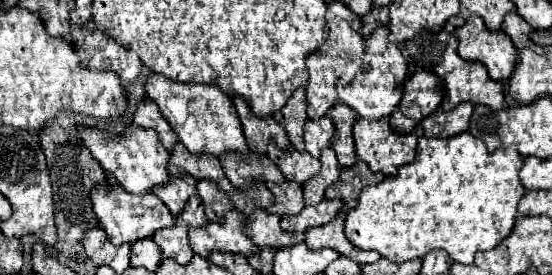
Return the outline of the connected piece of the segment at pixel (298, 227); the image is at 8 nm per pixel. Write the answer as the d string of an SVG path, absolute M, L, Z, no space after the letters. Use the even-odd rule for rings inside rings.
M324 199L318 205L306 205L302 209L302 213L298 213L296 217L282 217L280 225L284 231L306 231L310 227L318 227L324 225L328 221L332 221L340 211L342 211L344 203L342 199Z

